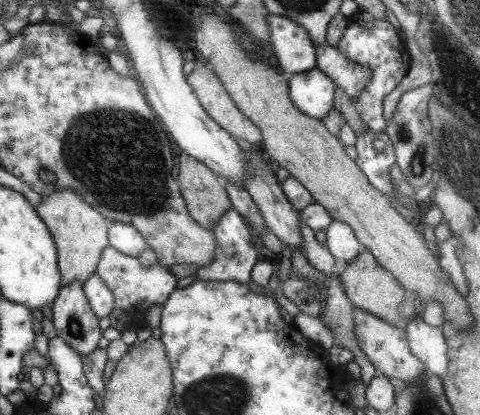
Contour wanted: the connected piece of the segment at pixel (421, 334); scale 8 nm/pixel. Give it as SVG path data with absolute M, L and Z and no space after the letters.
M421 319L411 321L405 328L414 356L425 364L428 373L446 376L449 372L448 346L440 327L428 327Z

